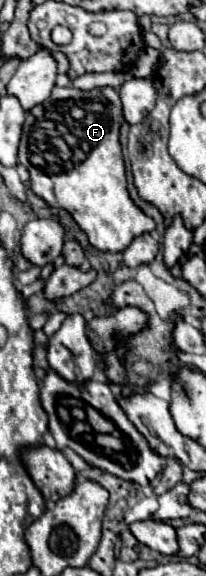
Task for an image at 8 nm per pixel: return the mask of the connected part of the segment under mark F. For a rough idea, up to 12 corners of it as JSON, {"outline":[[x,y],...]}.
{"outline":[[54,88],[26,114],[18,162],[94,248],[154,220],[130,198],[122,102]]}

